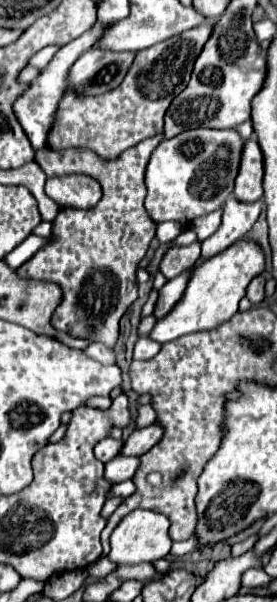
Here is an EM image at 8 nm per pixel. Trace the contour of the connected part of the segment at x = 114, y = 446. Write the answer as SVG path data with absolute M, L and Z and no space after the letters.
M105 438L101 440L97 446L95 446L95 456L97 460L101 462L109 462L111 458L115 458L123 448L123 442L121 440L115 440L115 438Z

